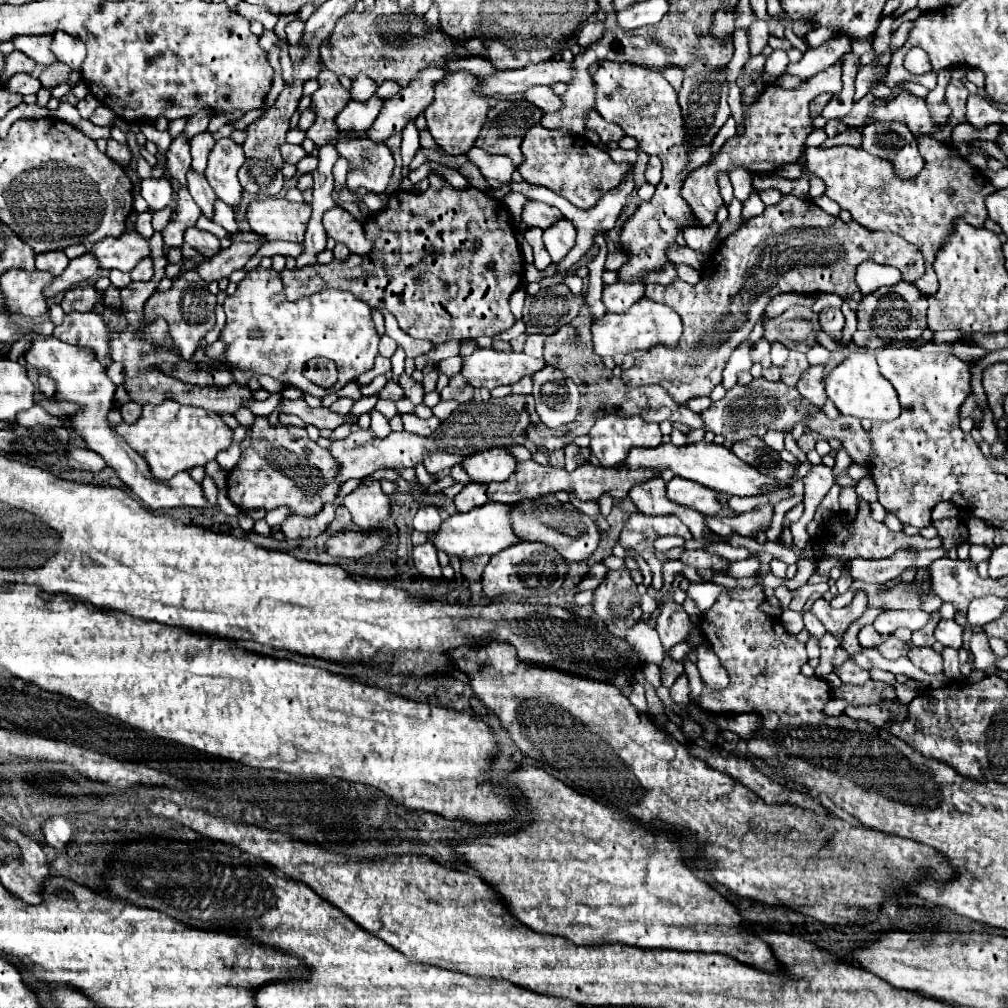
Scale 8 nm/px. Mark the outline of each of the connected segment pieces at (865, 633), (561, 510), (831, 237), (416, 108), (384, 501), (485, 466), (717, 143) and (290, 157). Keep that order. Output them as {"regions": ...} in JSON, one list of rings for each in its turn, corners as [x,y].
{"regions":[[[[863,627],[861,631],[859,631],[859,643],[861,643],[861,647],[877,647],[877,645],[881,645],[883,643],[883,635],[881,633],[877,633],[875,631],[875,627]]],[[[543,499],[519,501],[519,505],[513,509],[511,517],[513,517],[513,527],[521,539],[547,543],[549,547],[559,551],[567,561],[575,561],[575,563],[587,561],[601,541],[601,533],[599,533],[597,525],[587,515],[583,515],[575,509],[565,509],[563,505],[555,505],[555,507],[543,505]]],[[[785,195],[781,201],[773,207],[765,207],[765,211],[757,217],[751,217],[741,223],[741,227],[731,233],[717,251],[713,251],[701,271],[701,281],[697,285],[689,285],[681,279],[675,279],[669,285],[647,285],[645,297],[653,299],[657,303],[673,307],[681,319],[683,319],[683,337],[675,349],[665,347],[653,347],[643,357],[635,359],[635,365],[627,371],[623,371],[621,379],[629,387],[641,387],[641,385],[661,385],[675,403],[685,405],[693,397],[705,397],[713,391],[715,385],[721,383],[721,373],[725,369],[727,359],[731,353],[749,339],[749,333],[753,331],[755,323],[763,315],[767,303],[779,295],[779,293],[835,293],[835,295],[847,295],[861,301],[861,293],[855,283],[855,269],[863,261],[877,261],[891,267],[897,267],[901,271],[901,279],[907,283],[913,283],[923,275],[923,255],[901,239],[895,233],[889,231],[867,231],[865,227],[851,221],[841,221],[839,217],[827,215],[823,209],[819,209],[811,199]]],[[[429,67],[417,73],[407,87],[403,87],[395,97],[387,99],[367,137],[375,143],[383,143],[389,135],[401,131],[407,121],[413,121],[435,97],[435,85],[445,79],[447,71],[439,67]]],[[[365,477],[365,483],[361,483],[355,491],[351,491],[343,505],[349,509],[353,521],[365,529],[377,529],[381,525],[381,521],[385,521],[389,517],[391,511],[391,503],[389,497],[381,491],[381,485],[377,479],[373,477]]],[[[487,449],[487,451],[479,451],[475,453],[479,457],[479,465],[471,465],[471,469],[465,469],[473,479],[483,479],[483,483],[491,483],[491,481],[505,481],[509,479],[509,475],[513,475],[515,467],[517,467],[517,459],[505,449]]],[[[731,116],[727,120],[727,123],[721,129],[719,129],[719,133],[717,137],[715,137],[713,144],[712,144],[712,151],[710,155],[709,161],[713,160],[715,155],[720,151],[721,147],[724,143],[736,134],[736,122],[734,118]]],[[[283,143],[283,145],[281,145],[281,155],[283,155],[283,161],[285,161],[285,163],[297,165],[297,161],[301,161],[301,159],[305,157],[305,151],[303,151],[301,145]]]]}

